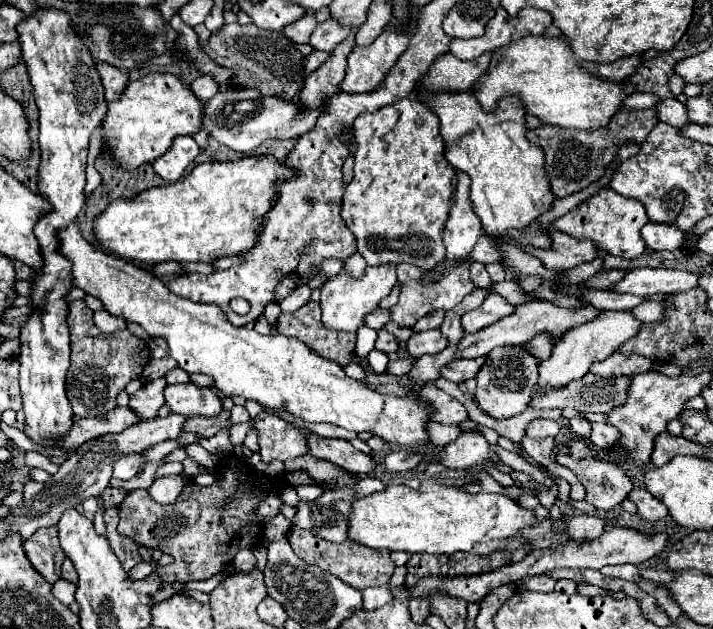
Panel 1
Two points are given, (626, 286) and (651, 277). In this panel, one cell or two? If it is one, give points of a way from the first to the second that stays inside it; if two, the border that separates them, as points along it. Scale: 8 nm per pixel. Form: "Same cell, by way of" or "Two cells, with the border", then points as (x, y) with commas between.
Same cell, by way of (626, 285)

